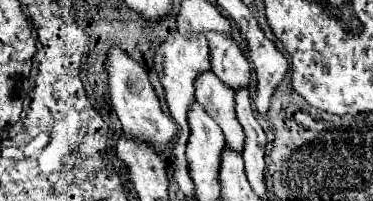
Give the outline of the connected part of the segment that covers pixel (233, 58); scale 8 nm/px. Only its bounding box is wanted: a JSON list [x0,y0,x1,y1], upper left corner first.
[205,32,251,88]

